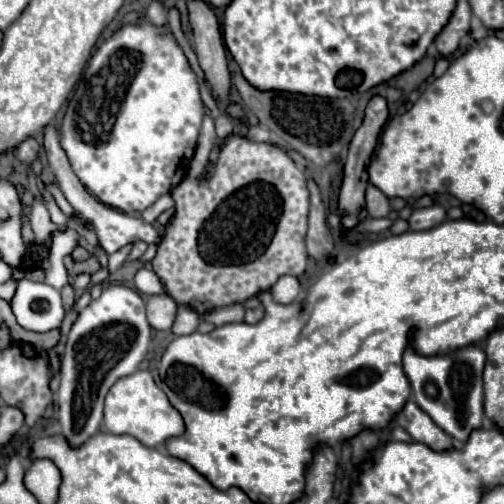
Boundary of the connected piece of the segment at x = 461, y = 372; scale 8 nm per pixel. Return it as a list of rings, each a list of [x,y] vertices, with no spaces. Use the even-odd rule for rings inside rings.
[[[413,330],[409,336],[409,346],[403,354],[403,368],[411,382],[415,402],[425,410],[433,422],[445,430],[449,436],[465,442],[469,432],[483,424],[483,368],[485,368],[485,352],[479,344],[469,344],[465,348],[451,350],[447,354],[437,356],[421,356],[413,348]],[[443,402],[455,402],[449,408]]]

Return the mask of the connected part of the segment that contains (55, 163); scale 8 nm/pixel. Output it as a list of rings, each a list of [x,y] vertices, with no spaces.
[[[49,124],[49,126],[43,128],[43,140],[45,140],[43,146],[45,146],[47,158],[49,158],[49,166],[51,166],[51,170],[53,170],[55,176],[57,176],[57,182],[59,182],[61,192],[65,194],[65,198],[69,200],[69,204],[73,206],[73,210],[79,212],[79,216],[83,216],[85,220],[89,220],[89,222],[95,226],[95,232],[97,232],[97,238],[99,238],[99,246],[101,246],[107,254],[113,254],[113,252],[117,252],[119,248],[123,248],[125,244],[137,242],[137,240],[143,240],[143,242],[147,242],[147,244],[159,244],[161,238],[159,238],[157,230],[155,230],[151,224],[143,224],[141,218],[133,218],[133,216],[129,216],[129,214],[125,214],[125,212],[119,212],[119,210],[115,210],[115,208],[109,208],[109,206],[101,204],[99,200],[95,200],[95,198],[83,188],[83,184],[77,180],[77,176],[73,174],[73,170],[71,170],[71,166],[69,166],[69,160],[67,160],[67,156],[65,156],[65,150],[63,150],[61,144],[59,144],[59,132],[57,132],[57,128],[55,128],[53,124]]]

